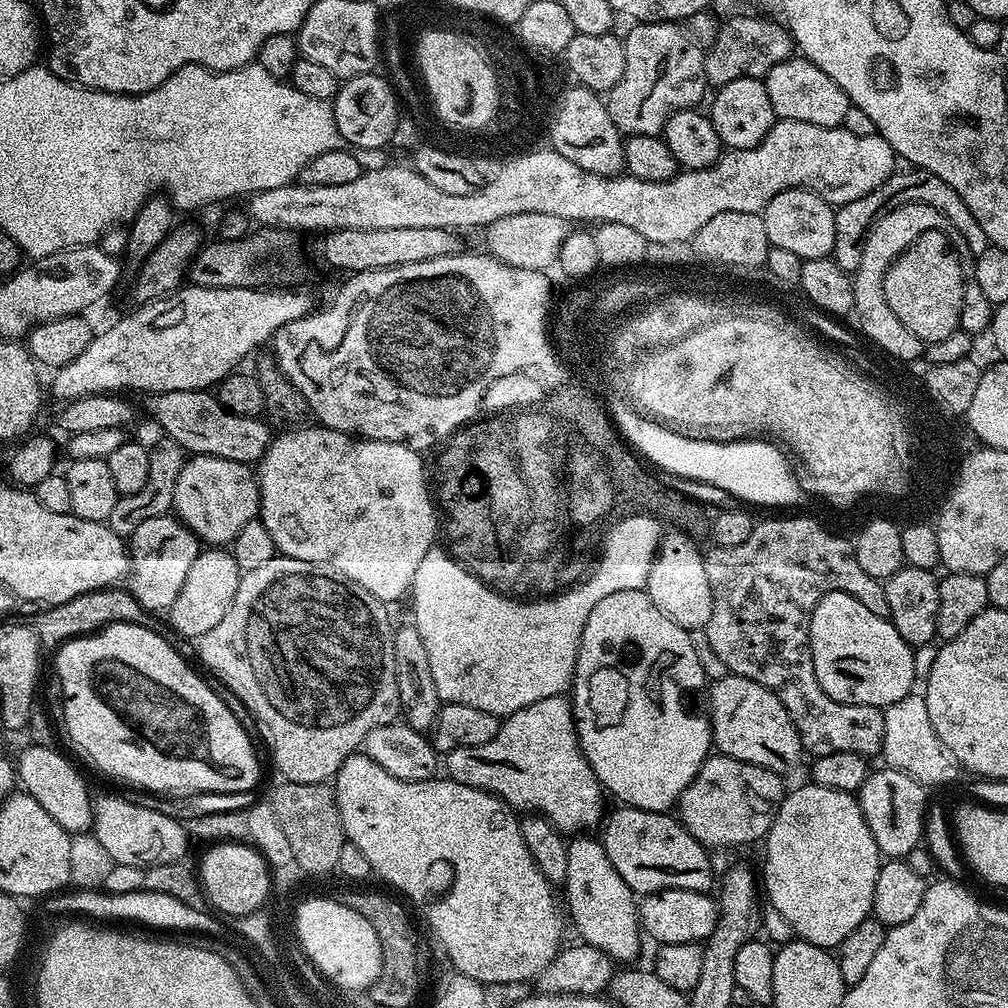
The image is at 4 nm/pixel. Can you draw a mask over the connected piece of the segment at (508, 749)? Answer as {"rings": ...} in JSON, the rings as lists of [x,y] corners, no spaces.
{"rings":[[[567,695],[542,698],[542,702],[534,702],[534,706],[526,706],[514,714],[503,717],[498,734],[494,738],[490,738],[490,742],[485,742],[482,746],[470,746],[469,748],[449,752],[447,753],[446,760],[448,760],[447,775],[451,777],[451,779],[457,780],[458,783],[465,784],[466,786],[474,786],[475,788],[481,788],[487,792],[493,792],[493,794],[500,797],[501,800],[505,800],[508,807],[513,810],[519,810],[524,814],[539,814],[545,816],[562,834],[587,833],[589,830],[592,830],[592,827],[594,827],[596,823],[597,827],[597,825],[605,819],[606,811],[604,812],[604,800],[606,801],[606,793],[602,785],[598,782],[594,770],[586,762],[584,751],[580,749],[580,736],[576,732],[576,717],[572,714],[572,702]]]}

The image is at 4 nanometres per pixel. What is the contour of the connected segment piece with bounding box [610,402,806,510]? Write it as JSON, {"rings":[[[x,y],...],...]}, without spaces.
{"rings":[[[621,402],[616,406],[616,409],[611,409],[610,416],[619,435],[649,465],[657,464],[662,471],[673,472],[684,480],[701,480],[704,484],[713,484],[714,487],[721,488],[740,500],[749,500],[752,504],[777,504],[784,508],[780,510],[788,510],[791,509],[788,508],[791,504],[805,499],[805,492],[795,480],[787,458],[779,448],[763,438],[730,442],[698,441],[672,433]]]}

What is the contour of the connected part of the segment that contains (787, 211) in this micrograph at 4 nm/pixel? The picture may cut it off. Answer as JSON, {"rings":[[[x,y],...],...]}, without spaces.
{"rings":[[[805,188],[782,190],[782,194],[774,194],[774,198],[770,198],[770,202],[764,208],[762,215],[766,226],[766,238],[771,247],[778,250],[790,250],[793,254],[798,254],[798,258],[802,261],[831,257],[834,250],[836,208],[827,204],[818,194],[814,194]]]}

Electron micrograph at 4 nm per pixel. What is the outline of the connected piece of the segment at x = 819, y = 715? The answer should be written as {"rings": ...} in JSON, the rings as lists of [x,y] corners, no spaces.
{"rings":[[[792,514],[781,515],[784,516],[781,520],[764,520],[761,524],[760,521],[753,523],[750,530],[750,538],[746,538],[746,542],[741,542],[739,546],[730,546],[729,548],[716,546],[713,547],[712,553],[709,551],[705,555],[704,565],[706,566],[706,578],[710,582],[712,609],[710,610],[710,622],[703,628],[704,633],[710,642],[710,647],[714,650],[714,654],[718,654],[718,658],[722,658],[722,662],[726,665],[731,675],[750,678],[754,682],[766,686],[782,702],[782,706],[786,706],[786,714],[790,714],[790,722],[794,722],[794,726],[798,730],[805,753],[811,754],[813,757],[821,756],[822,754],[858,754],[865,758],[872,758],[872,755],[875,754],[876,756],[883,746],[883,711],[879,708],[863,708],[857,704],[843,704],[834,698],[830,698],[826,694],[826,690],[822,690],[822,686],[814,674],[812,651],[808,645],[808,631],[810,630],[810,618],[812,617],[814,606],[827,592],[849,592],[854,598],[858,598],[858,602],[862,602],[862,606],[867,606],[870,610],[874,610],[879,616],[888,616],[888,603],[886,602],[884,585],[881,581],[870,578],[870,574],[866,574],[866,570],[862,570],[851,539],[847,538],[844,541],[839,539],[836,537],[836,534],[828,532],[827,527],[823,523],[820,525],[818,521],[811,520],[808,516],[788,515]]]}

